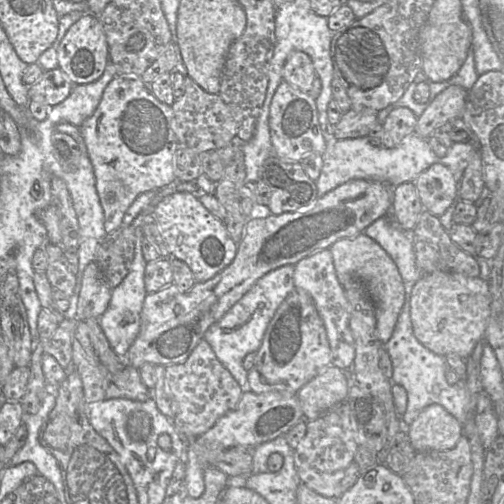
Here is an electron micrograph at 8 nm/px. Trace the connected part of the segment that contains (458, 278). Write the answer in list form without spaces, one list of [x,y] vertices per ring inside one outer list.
[[[447,271],[423,274],[414,285],[409,302],[414,335],[435,354],[457,355],[466,360],[476,345],[484,341],[492,316],[492,296],[487,280]]]

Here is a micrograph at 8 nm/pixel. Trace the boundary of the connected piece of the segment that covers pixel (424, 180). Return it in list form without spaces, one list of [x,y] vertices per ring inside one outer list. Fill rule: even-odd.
[[[441,163],[424,170],[414,185],[424,209],[437,217],[458,198],[458,182],[452,171]]]

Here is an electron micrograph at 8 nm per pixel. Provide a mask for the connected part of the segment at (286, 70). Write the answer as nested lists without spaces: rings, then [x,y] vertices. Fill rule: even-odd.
[[[292,51],[284,63],[282,76],[284,81],[309,93],[317,77],[311,57],[303,51]]]

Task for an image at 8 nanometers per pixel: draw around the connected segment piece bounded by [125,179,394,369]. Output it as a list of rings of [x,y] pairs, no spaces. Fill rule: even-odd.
[[[357,179],[348,181],[319,197],[311,208],[297,212],[270,215],[267,218],[249,219],[243,238],[238,244],[234,260],[224,270],[206,282],[197,282],[190,291],[183,293],[171,284],[157,292],[148,293],[143,302],[139,333],[125,357],[126,362],[139,369],[144,364],[168,366],[184,362],[204,333],[219,321],[261,277],[281,266],[295,265],[301,259],[315,252],[329,249],[336,241],[353,238],[379,218],[390,214],[392,189],[389,184],[379,181]]]

